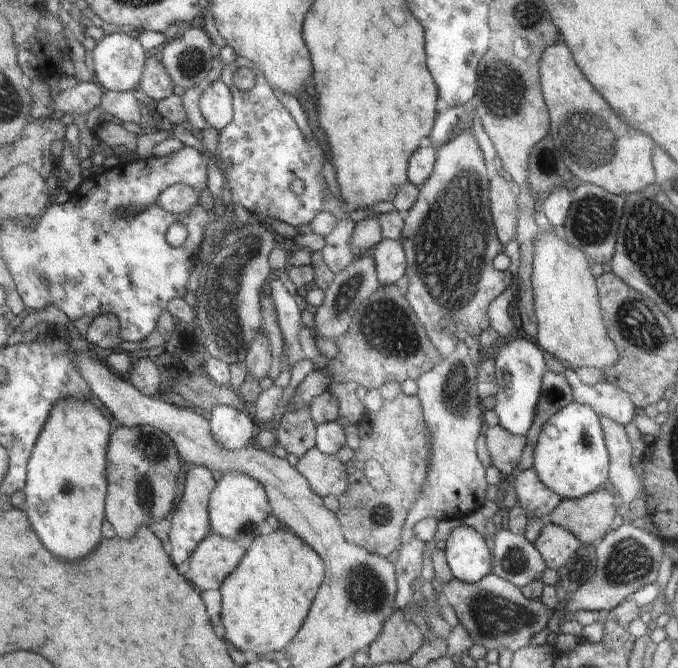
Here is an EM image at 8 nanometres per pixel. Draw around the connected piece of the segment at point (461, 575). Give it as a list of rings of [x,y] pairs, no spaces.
[[[462,522],[444,538],[448,566],[458,580],[475,583],[491,573],[488,546],[472,527]]]

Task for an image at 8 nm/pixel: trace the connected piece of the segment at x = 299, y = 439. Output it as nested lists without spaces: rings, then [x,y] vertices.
[[[308,409],[284,412],[284,416],[274,429],[276,442],[282,444],[284,450],[300,458],[317,445],[318,424],[312,420]]]

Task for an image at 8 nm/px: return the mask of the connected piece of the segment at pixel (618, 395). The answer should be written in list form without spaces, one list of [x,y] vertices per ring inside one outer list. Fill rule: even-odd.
[[[567,366],[564,376],[573,390],[573,400],[595,409],[598,415],[606,415],[620,424],[629,424],[640,412],[632,404],[628,393],[615,382],[606,381],[587,385],[580,381],[574,369]]]

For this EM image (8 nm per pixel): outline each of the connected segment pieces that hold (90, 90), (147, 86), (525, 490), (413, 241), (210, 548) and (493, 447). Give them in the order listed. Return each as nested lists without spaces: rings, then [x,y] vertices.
[[[96,82],[78,83],[72,89],[60,92],[53,100],[53,109],[63,114],[87,115],[101,103],[102,86]]]
[[[149,54],[145,60],[140,88],[152,100],[162,100],[173,93],[174,84],[164,65]]]
[[[534,468],[518,471],[513,485],[517,504],[526,516],[541,518],[544,524],[550,523],[550,514],[556,510],[562,498],[540,480],[538,472]]]
[[[472,130],[460,134],[450,143],[442,146],[437,152],[437,164],[434,172],[420,187],[417,202],[404,216],[400,241],[404,245],[408,268],[407,299],[414,308],[419,320],[425,325],[434,346],[438,344],[438,328],[442,322],[464,324],[470,336],[477,337],[482,330],[488,328],[488,310],[493,300],[506,291],[510,280],[510,271],[498,272],[492,266],[492,260],[504,250],[498,242],[497,230],[494,230],[492,214],[488,208],[488,174],[486,164],[480,152],[480,146],[474,140]]]
[[[210,533],[188,560],[188,576],[192,576],[192,584],[200,591],[219,590],[245,551],[236,541]]]
[[[500,425],[488,426],[484,434],[492,465],[509,477],[518,466],[522,450],[527,444],[526,436],[515,435]]]

